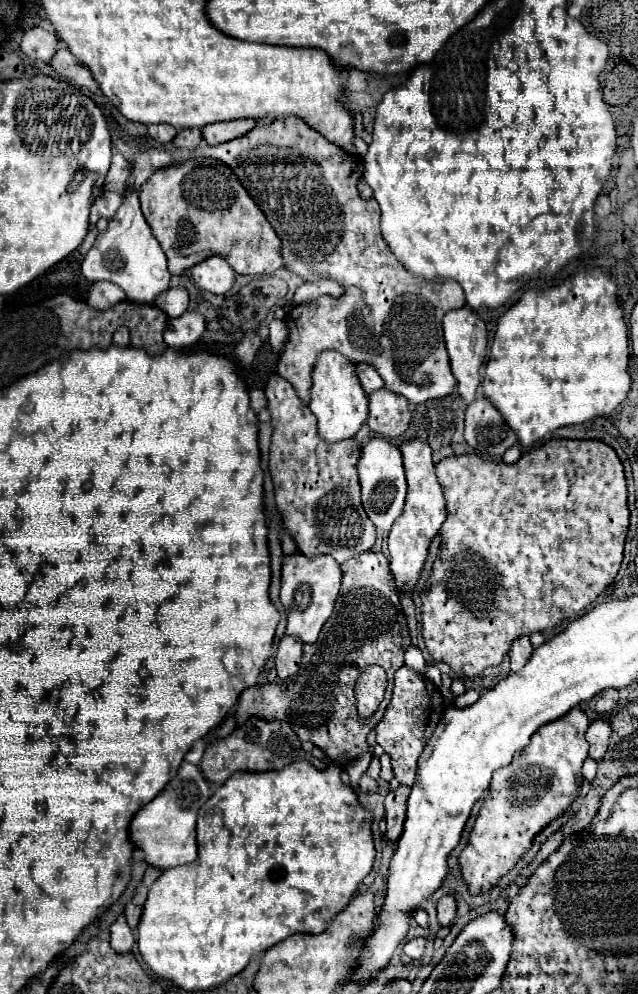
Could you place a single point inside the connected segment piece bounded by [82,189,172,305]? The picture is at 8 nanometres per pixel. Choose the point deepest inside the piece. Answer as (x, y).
(126, 253)

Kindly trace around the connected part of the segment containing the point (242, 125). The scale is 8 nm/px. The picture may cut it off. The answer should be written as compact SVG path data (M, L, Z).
M222 121L216 125L208 125L202 129L202 137L208 145L220 145L224 141L232 141L256 127L254 121Z

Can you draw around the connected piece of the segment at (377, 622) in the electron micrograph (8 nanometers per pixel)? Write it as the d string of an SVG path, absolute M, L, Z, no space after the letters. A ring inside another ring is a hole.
M366 551L350 557L342 563L342 573L344 577L336 609L324 623L318 641L304 645L302 669L290 679L248 687L240 697L236 723L241 725L246 717L256 713L268 719L288 719L302 741L314 743L330 761L346 767L368 751L366 735L380 721L388 705L388 697L392 697L394 673L404 665L404 651L410 645L410 633L398 601L394 577L382 553ZM372 663L384 667L388 673L388 687L378 711L370 719L364 719L356 711L354 683L364 667Z

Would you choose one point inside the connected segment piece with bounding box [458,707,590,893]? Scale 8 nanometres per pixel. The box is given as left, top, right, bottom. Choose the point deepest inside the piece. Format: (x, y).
(544, 779)

